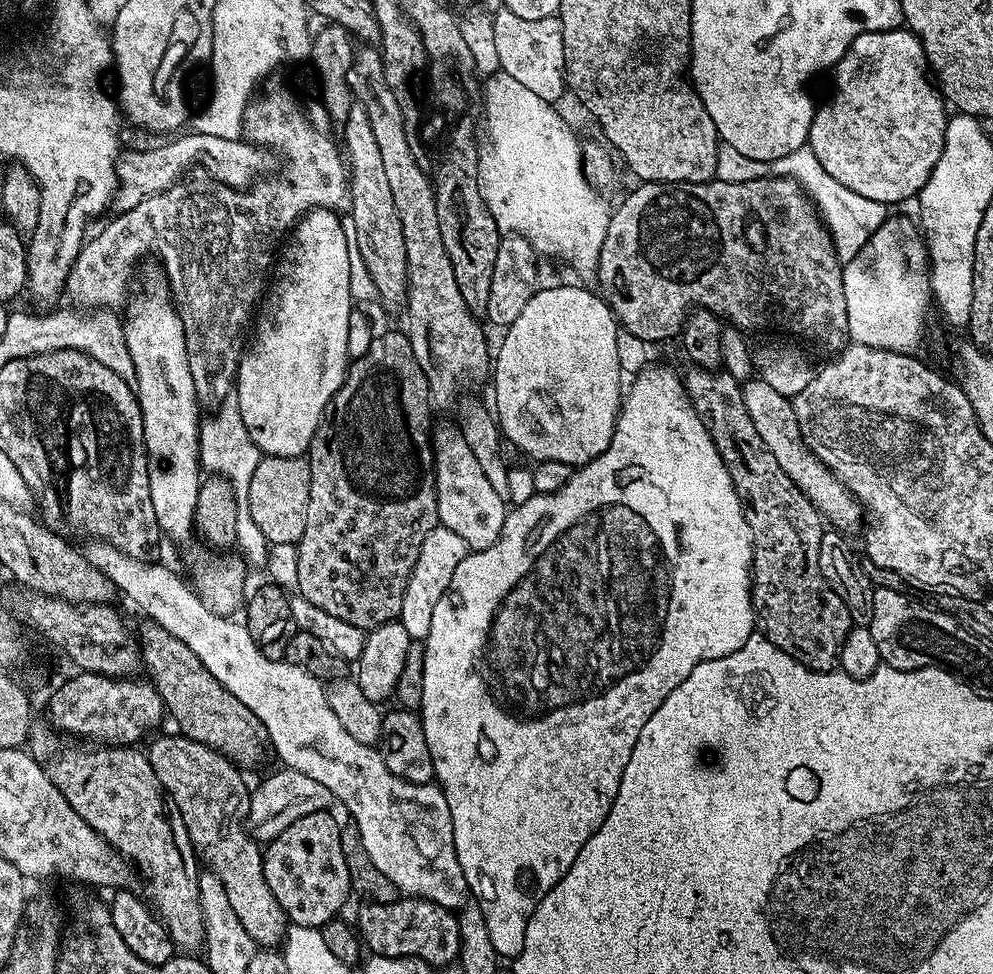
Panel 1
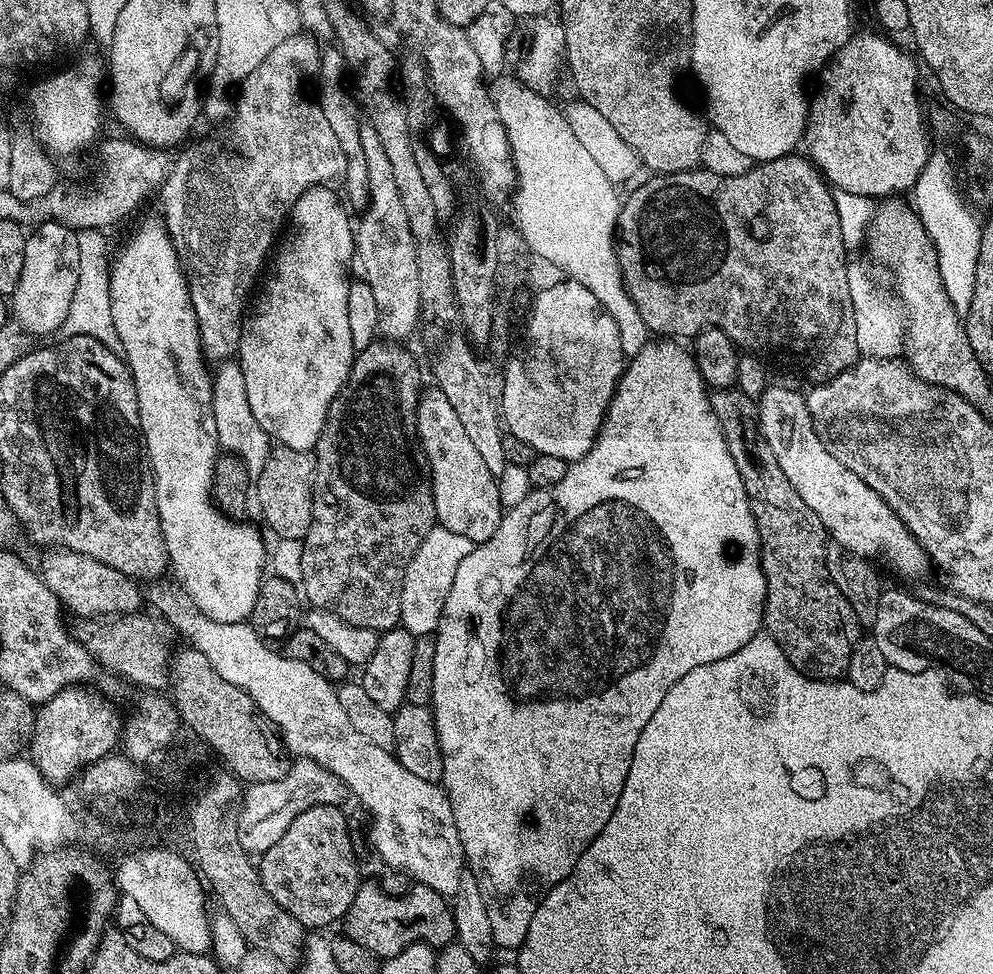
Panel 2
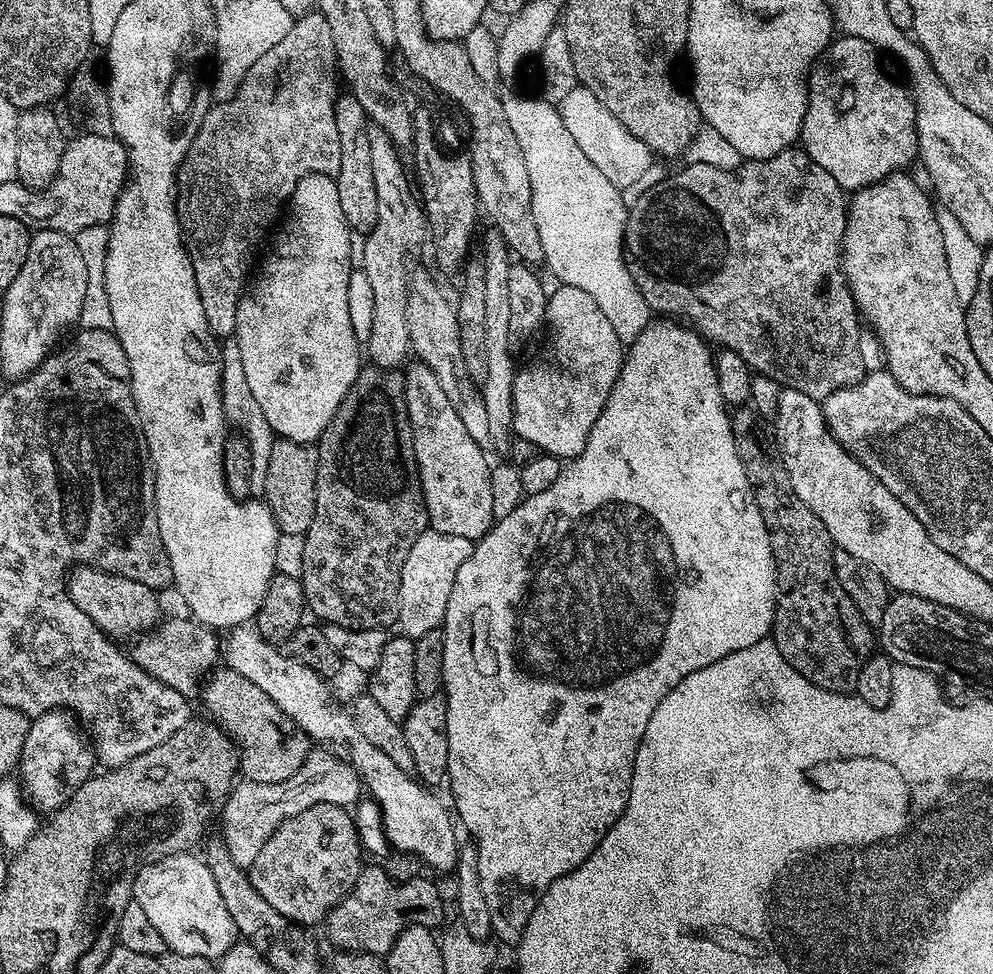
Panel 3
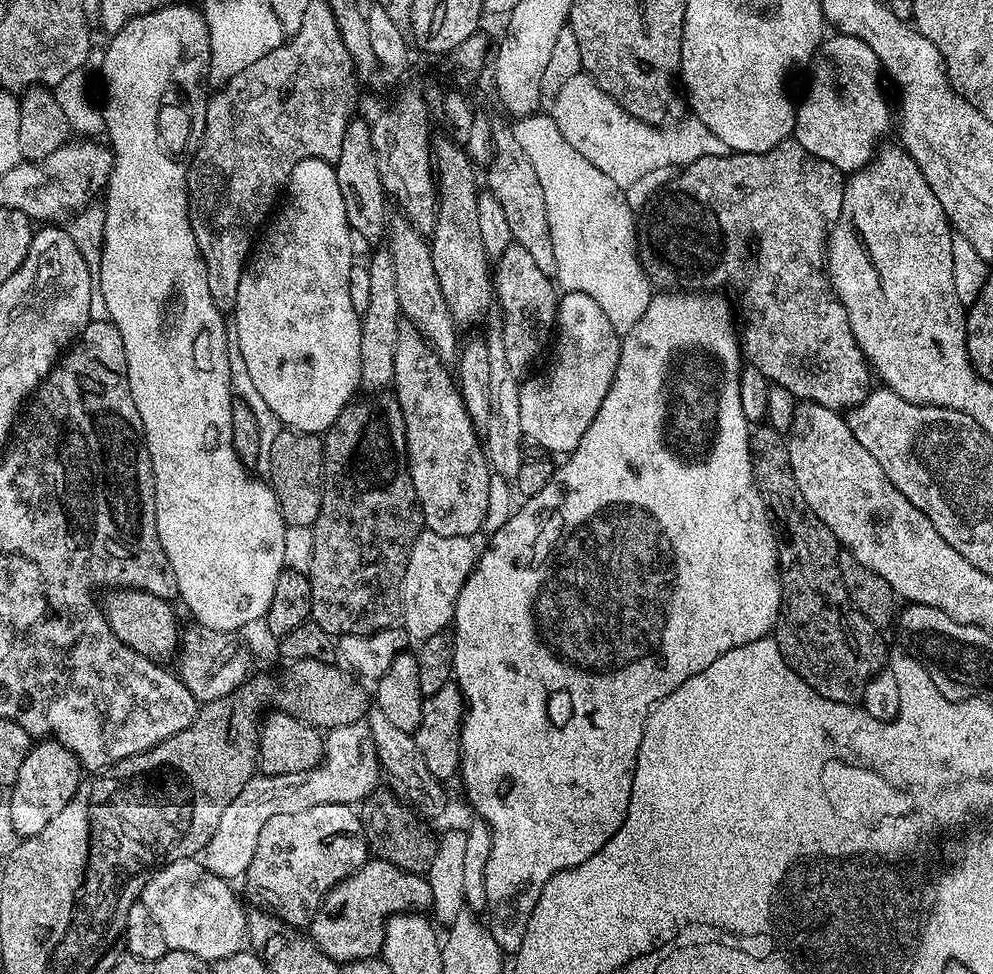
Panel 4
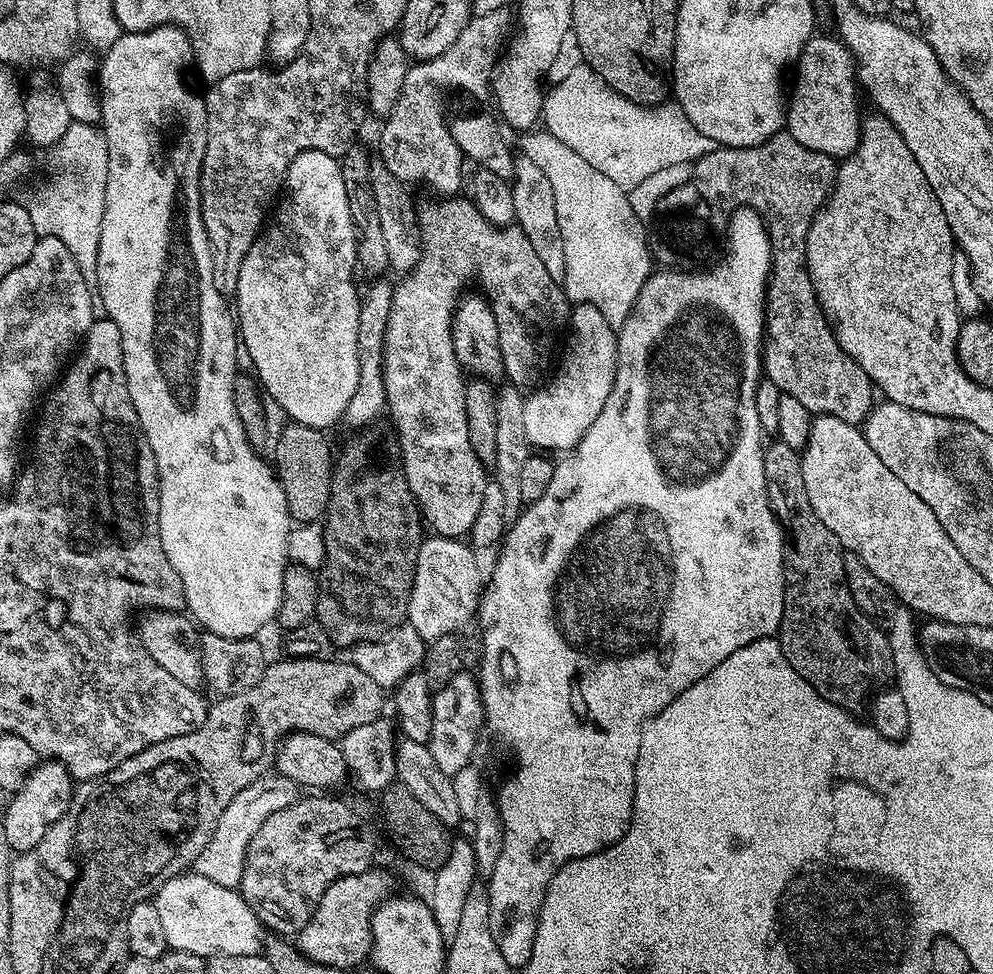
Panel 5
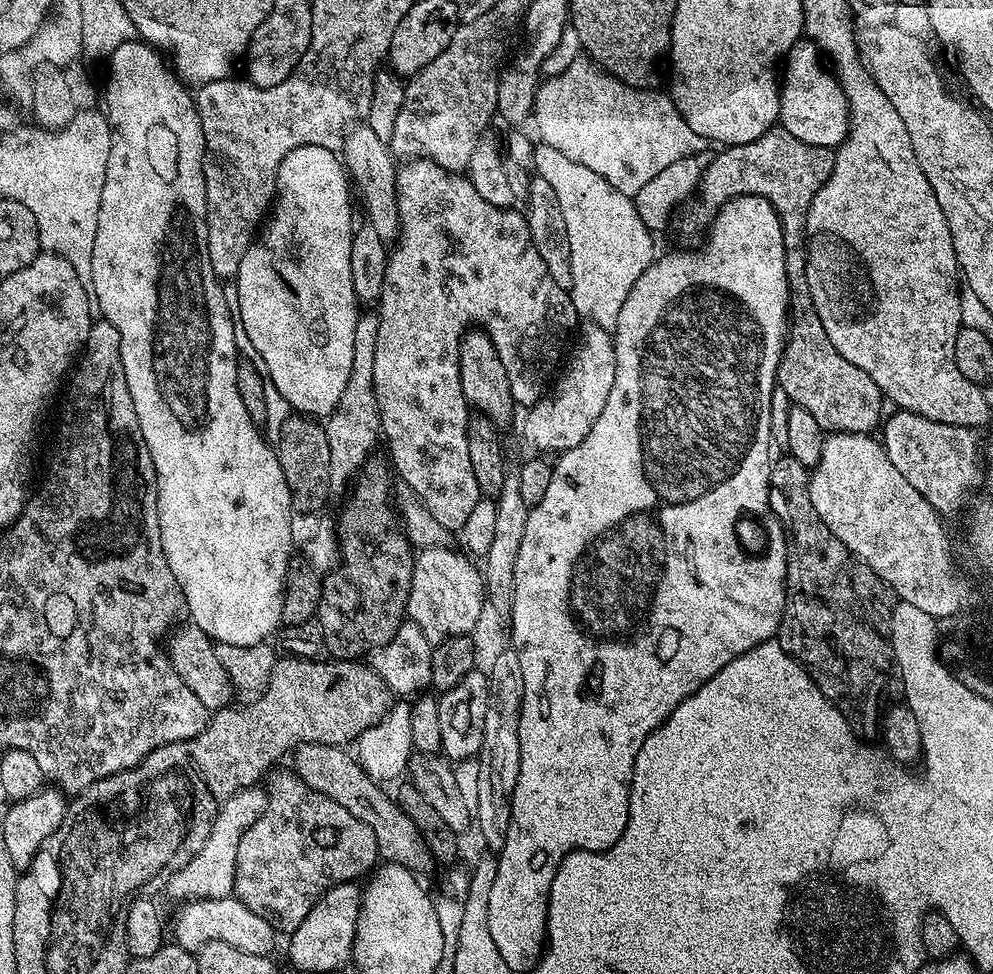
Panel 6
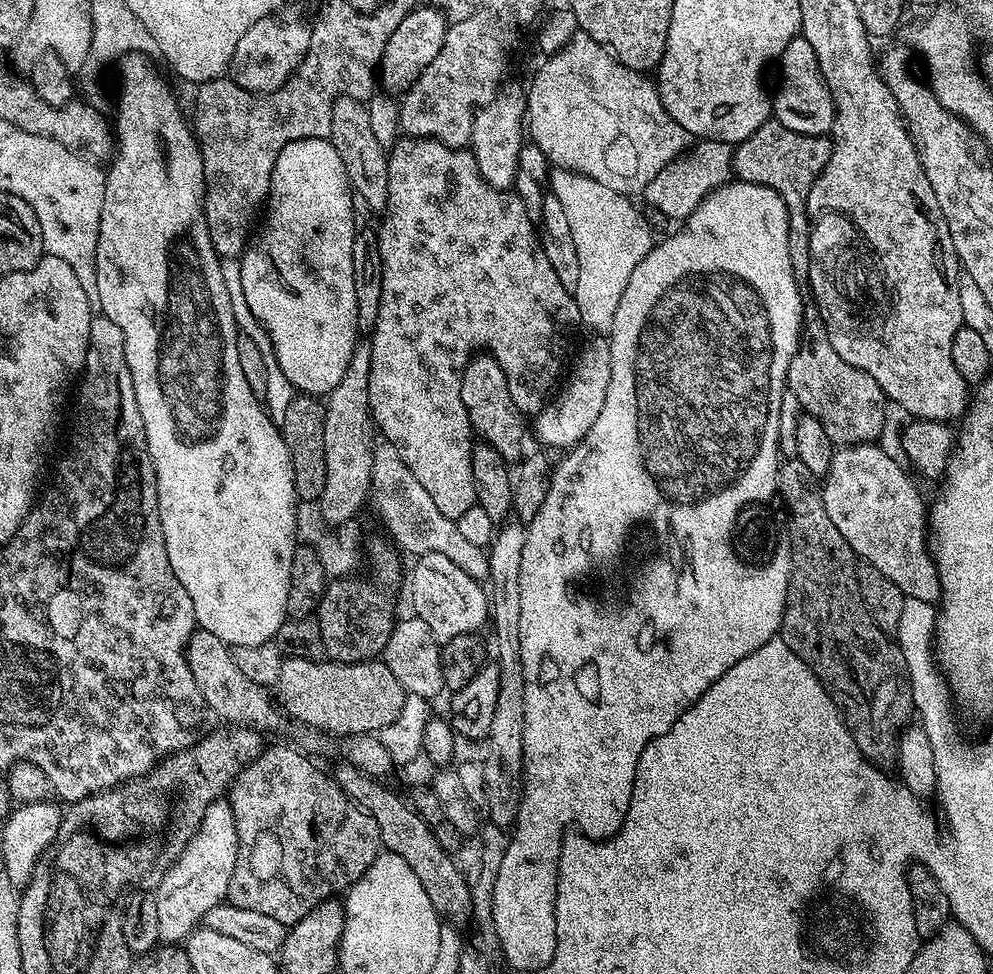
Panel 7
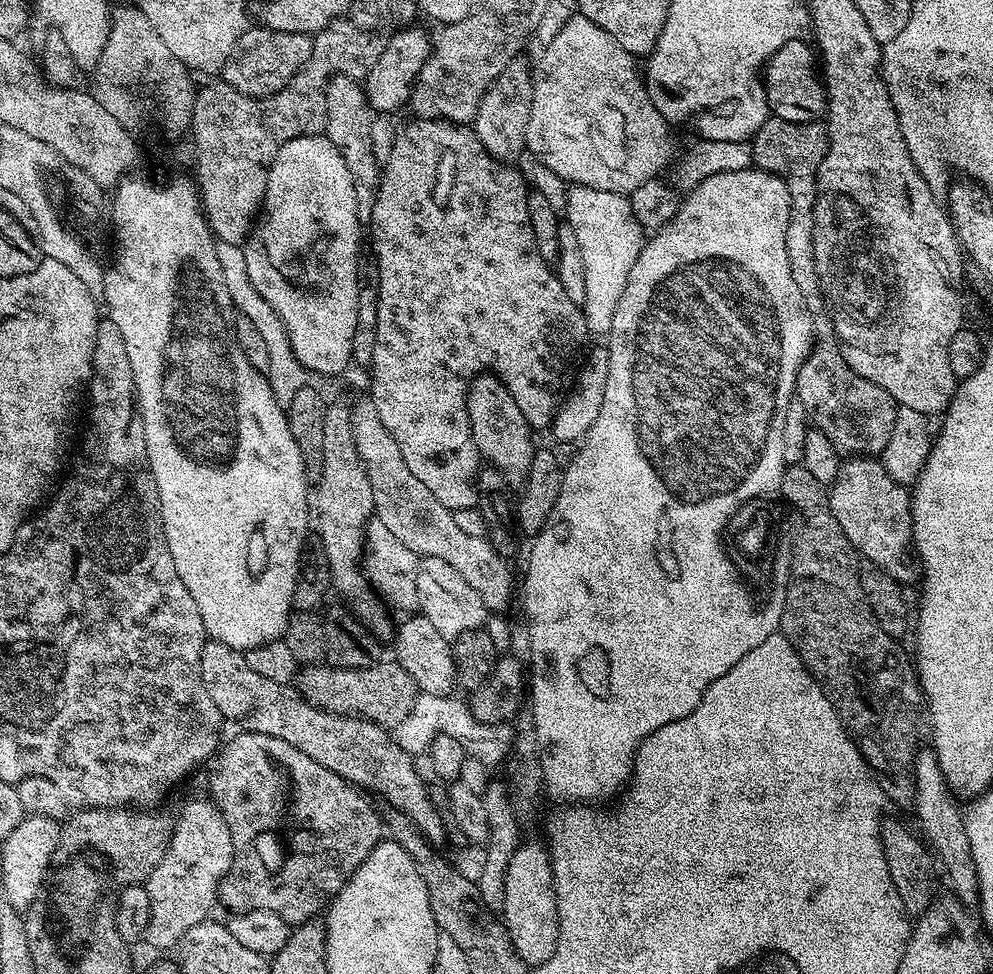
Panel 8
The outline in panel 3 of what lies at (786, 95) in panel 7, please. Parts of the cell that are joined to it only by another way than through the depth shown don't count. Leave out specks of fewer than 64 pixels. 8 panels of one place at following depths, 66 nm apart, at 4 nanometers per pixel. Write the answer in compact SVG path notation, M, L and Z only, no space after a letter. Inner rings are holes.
M840 34L816 59L806 81L808 105L804 108L799 143L804 153L814 158L814 162L818 162L822 170L827 170L834 182L845 190L865 188L885 180L893 172L907 169L907 164L918 156L915 103L903 83L900 85L884 73L884 64L880 59L881 53L870 42Z

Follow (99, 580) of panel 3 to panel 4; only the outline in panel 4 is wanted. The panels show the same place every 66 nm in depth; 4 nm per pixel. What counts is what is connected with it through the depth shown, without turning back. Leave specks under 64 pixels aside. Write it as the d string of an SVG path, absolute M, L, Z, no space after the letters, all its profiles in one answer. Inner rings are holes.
M122 588L107 594L102 600L104 617L123 644L157 662L171 661L177 655L182 632L179 627L176 629L176 612L169 601L137 588Z

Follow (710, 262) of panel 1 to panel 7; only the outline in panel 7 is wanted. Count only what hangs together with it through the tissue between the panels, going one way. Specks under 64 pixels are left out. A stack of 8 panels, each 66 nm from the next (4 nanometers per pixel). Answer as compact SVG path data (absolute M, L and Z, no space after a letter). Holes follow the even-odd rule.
M770 118L750 138L735 145L732 153L732 171L741 180L749 180L752 184L761 184L774 190L786 202L788 211L788 237L790 238L790 262L797 281L808 279L808 229L810 213L808 199L814 182L820 172L830 162L832 140L828 136L811 136L798 134L794 130L786 130L782 122ZM815 310L804 313L800 350L794 354L788 367L786 388L798 398L801 409L807 415L822 422L833 446L874 444L883 434L883 423L886 422L884 392L870 374L842 362L842 358L834 354L828 331L820 320L820 313Z

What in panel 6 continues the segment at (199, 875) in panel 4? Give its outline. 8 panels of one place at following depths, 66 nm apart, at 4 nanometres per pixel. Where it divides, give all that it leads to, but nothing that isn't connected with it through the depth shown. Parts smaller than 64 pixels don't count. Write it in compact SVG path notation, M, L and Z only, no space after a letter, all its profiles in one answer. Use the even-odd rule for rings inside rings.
M235 895L210 898L209 900L189 900L183 905L184 908L176 916L175 943L182 948L198 950L204 944L214 942L226 942L238 950L247 952L271 953L276 944L278 933L266 918L258 918L254 910L237 900Z

